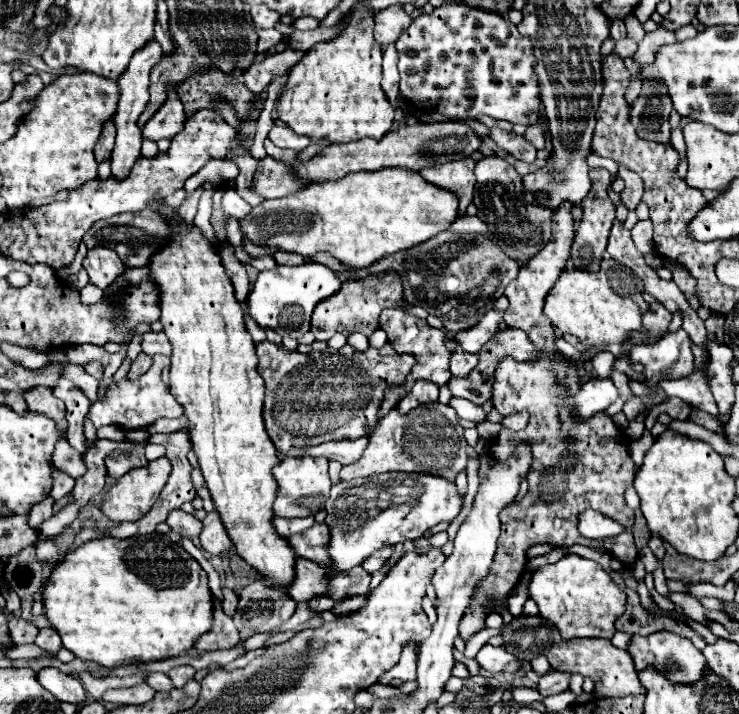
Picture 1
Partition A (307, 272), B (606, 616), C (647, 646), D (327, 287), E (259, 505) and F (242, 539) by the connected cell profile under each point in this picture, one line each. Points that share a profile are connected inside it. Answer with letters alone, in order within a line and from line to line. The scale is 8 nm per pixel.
A D
B
C
E F

